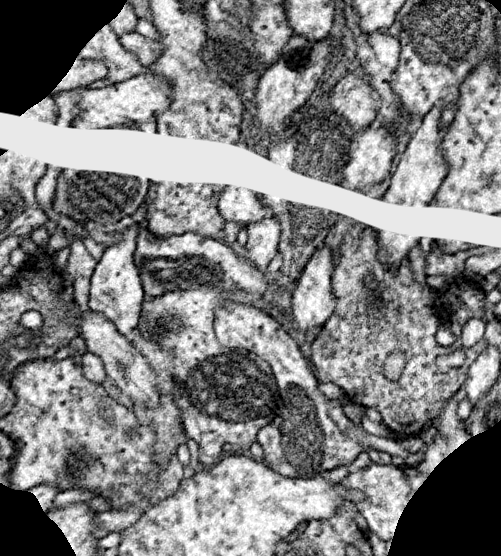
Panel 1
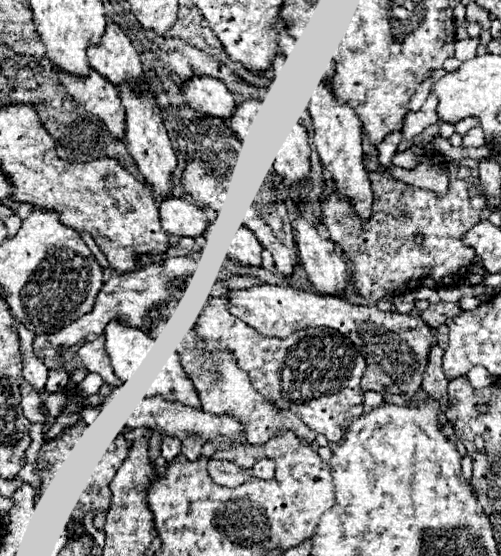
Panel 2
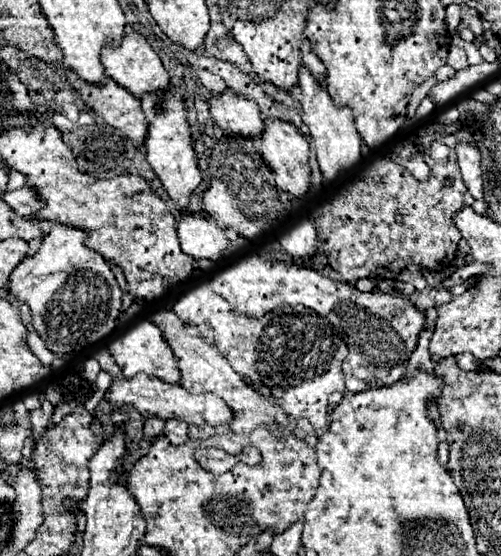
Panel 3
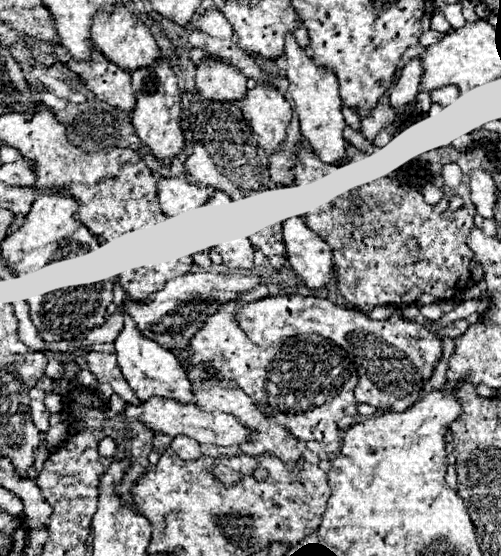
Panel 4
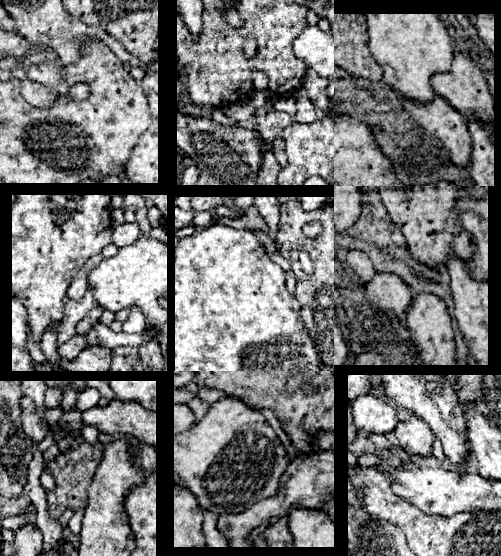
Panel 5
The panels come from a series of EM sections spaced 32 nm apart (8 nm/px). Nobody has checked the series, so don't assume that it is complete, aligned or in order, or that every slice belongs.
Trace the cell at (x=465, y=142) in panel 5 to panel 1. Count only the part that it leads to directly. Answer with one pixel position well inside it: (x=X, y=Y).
(x=271, y=33)

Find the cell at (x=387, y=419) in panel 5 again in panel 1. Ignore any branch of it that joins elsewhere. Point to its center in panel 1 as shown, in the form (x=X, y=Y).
(x=237, y=202)

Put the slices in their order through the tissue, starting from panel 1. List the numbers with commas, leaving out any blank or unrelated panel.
1, 4, 3, 2, 5

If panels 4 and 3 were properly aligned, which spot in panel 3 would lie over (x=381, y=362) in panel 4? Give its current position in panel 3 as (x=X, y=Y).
(x=368, y=333)

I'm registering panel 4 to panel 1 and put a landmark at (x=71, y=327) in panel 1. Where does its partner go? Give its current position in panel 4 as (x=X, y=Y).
(x=143, y=428)

